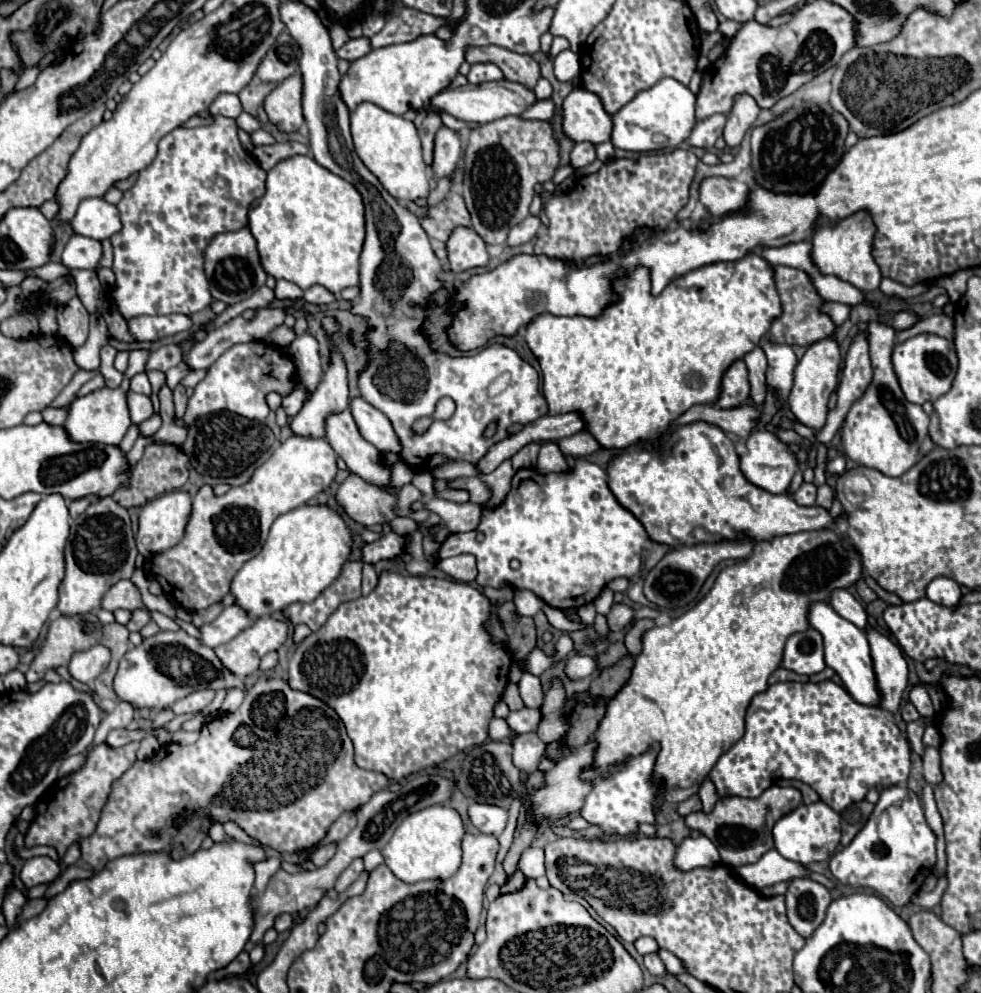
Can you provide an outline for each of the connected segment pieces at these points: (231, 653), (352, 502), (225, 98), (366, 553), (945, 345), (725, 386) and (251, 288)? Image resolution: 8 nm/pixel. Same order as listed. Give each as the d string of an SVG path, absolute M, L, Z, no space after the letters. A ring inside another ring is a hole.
M258 617L252 627L238 633L232 641L216 647L216 655L238 677L246 677L258 669L260 659L268 651L276 651L288 639L288 621L274 617Z
M350 473L346 481L338 487L336 495L336 505L356 523L364 527L372 525L386 525L390 523L394 533L406 537L410 535L416 527L414 521L408 517L396 517L392 507L396 503L396 495L388 493L380 485L366 483L362 477Z
M222 93L222 95L218 95L218 97L212 101L210 113L212 113L212 115L224 115L224 117L236 119L236 117L242 113L242 103L240 103L238 95Z
M372 541L362 545L362 561L376 563L380 559L392 559L404 551L404 543L390 543L390 541Z
M920 333L894 347L892 363L894 363L894 371L898 375L898 381L906 399L910 403L924 405L926 401L936 401L940 395L950 391L952 381L956 377L958 357L956 357L952 341L938 335L930 335L930 333Z
M742 359L734 361L726 373L722 375L722 383L720 383L720 397L716 401L716 407L722 409L730 409L730 407L738 407L744 405L748 401L750 395L750 383L748 383L748 371Z
M248 227L216 235L212 239L210 247L206 249L204 271L206 271L206 277L210 279L210 293L214 295L214 299L224 301L228 305L248 299L258 287L262 287L266 283L266 271L260 263L256 239L252 237Z

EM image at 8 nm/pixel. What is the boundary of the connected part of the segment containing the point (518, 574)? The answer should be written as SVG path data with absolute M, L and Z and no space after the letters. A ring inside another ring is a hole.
M578 459L574 471L570 469L564 473L540 475L536 469L520 469L514 475L512 489L506 493L504 501L496 507L482 507L478 531L484 533L484 541L476 541L476 531L450 533L440 543L436 555L438 559L444 559L460 553L472 553L476 557L476 583L480 587L500 587L506 581L516 589L534 591L550 607L558 609L578 609L586 603L592 603L612 579L632 579L640 573L642 545L648 539L642 523L616 501L606 479L606 471L586 459ZM510 559L518 559L520 567L512 569Z

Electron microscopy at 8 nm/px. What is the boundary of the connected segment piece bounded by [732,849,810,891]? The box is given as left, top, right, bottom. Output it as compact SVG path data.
M770 849L766 855L762 855L762 859L758 863L740 865L740 867L734 867L732 871L740 883L744 883L756 891L760 891L768 885L786 881L786 879L806 877L810 873L804 865L784 859L776 849Z

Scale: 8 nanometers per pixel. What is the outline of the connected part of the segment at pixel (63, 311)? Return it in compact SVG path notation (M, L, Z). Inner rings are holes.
M78 297L62 303L56 313L58 333L72 347L82 347L88 339L88 311L80 303Z

